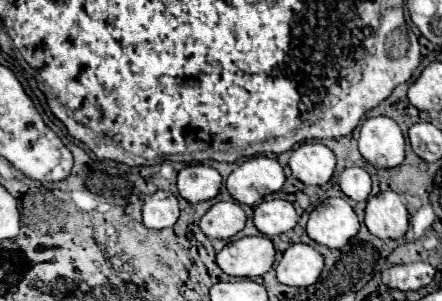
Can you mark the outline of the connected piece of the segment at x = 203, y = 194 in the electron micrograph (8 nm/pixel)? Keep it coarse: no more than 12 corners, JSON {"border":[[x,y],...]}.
{"border":[[202,163],[186,165],[176,177],[188,203],[216,197],[220,173]]}

